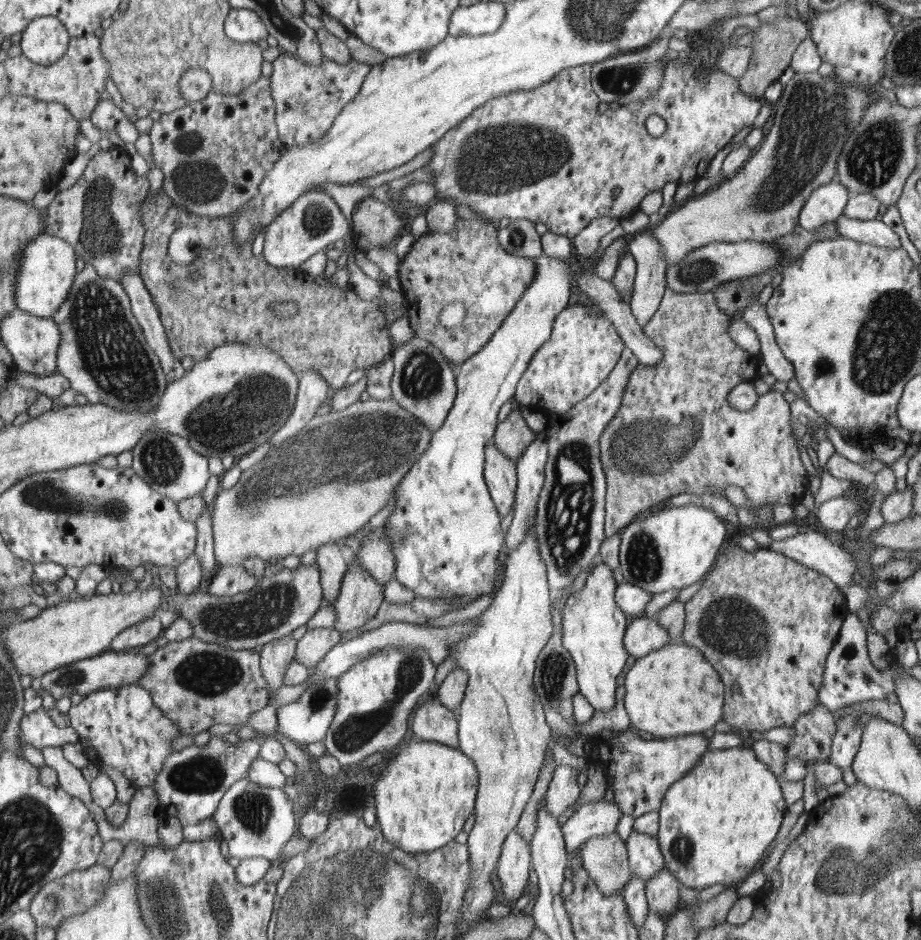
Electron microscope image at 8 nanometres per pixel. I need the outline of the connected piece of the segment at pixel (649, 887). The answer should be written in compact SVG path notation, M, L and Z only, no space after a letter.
M667 867L660 874L652 876L645 883L645 894L649 910L665 916L670 916L680 910L679 897L681 892L678 891L678 883L677 878Z

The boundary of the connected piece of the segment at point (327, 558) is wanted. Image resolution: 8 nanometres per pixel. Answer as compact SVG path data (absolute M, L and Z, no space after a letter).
M336 543L322 544L315 551L315 564L318 564L320 570L323 598L336 602L347 570L346 560L342 557L342 552Z

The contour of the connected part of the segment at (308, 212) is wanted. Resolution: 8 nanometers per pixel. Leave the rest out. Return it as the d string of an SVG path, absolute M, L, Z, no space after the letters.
M310 190L280 212L280 215L276 216L264 230L266 240L262 256L269 266L275 268L299 268L320 250L326 250L328 244L342 240L348 230L350 230L348 219L342 216L334 199L324 191Z

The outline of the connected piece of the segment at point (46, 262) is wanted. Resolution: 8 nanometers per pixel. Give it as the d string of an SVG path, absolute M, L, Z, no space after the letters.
M44 232L31 241L21 253L21 268L17 285L17 307L32 316L48 318L67 302L71 294L72 284L75 284L76 254L75 248L59 237Z

